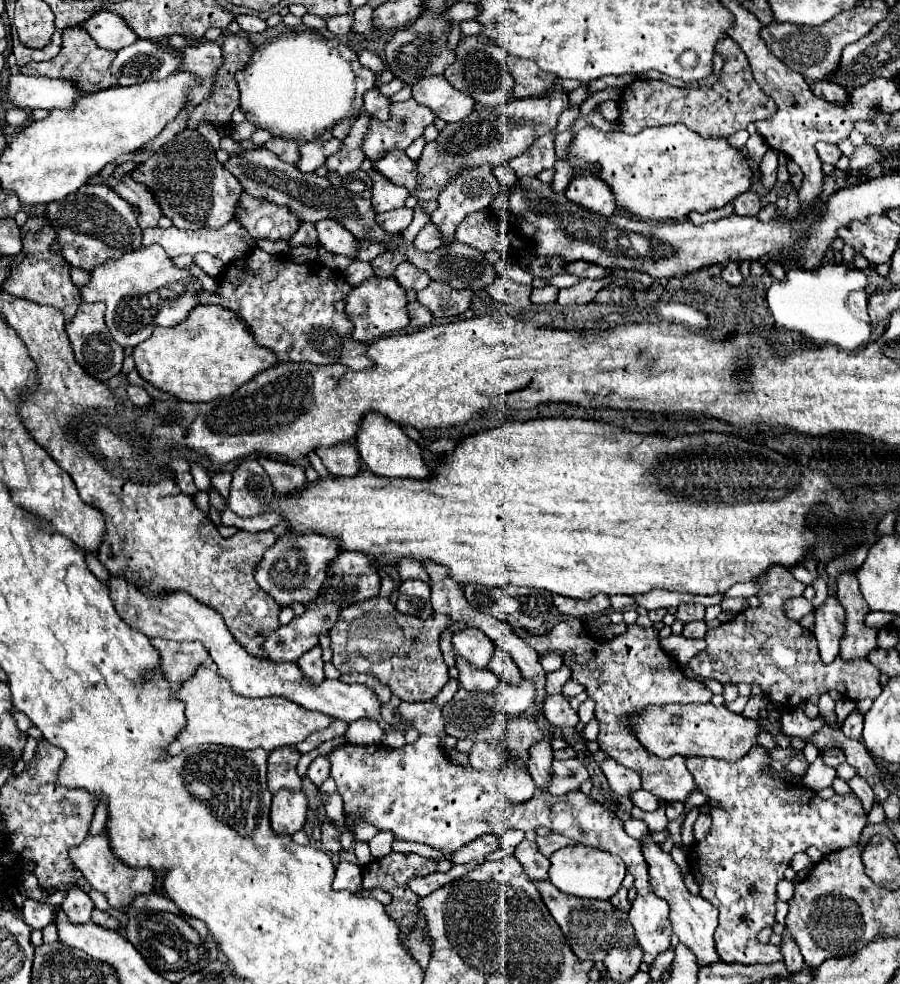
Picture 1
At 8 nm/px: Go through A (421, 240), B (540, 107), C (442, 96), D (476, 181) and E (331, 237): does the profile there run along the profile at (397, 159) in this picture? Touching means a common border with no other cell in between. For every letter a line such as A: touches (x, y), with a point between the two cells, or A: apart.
A: apart
B: touches (417, 178)
C: apart
D: apart
E: apart

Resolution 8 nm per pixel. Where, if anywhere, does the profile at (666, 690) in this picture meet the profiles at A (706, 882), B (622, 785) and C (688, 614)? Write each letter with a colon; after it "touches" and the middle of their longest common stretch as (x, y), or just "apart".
A: touches (691, 775)
B: touches (628, 768)
C: apart

